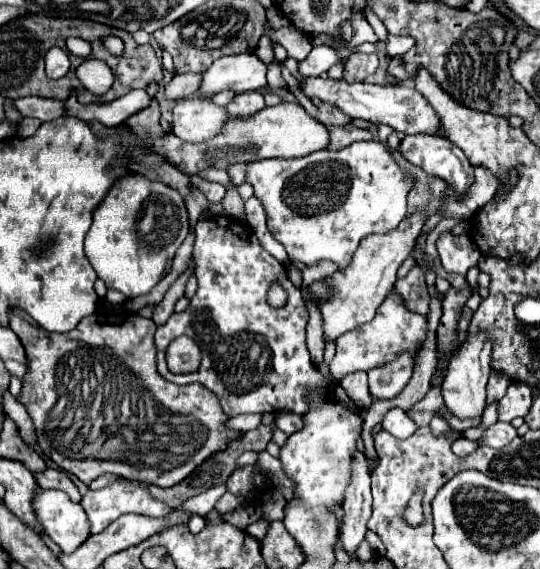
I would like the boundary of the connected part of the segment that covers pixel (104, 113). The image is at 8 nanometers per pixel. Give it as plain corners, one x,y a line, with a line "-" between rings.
130,91
124,97
118,97
112,103
106,105
80,105
76,97
68,97
66,101
66,113
64,117
76,117
82,121
100,121
106,127
118,127
122,125
130,115
138,113
140,109
150,105
150,97
146,91

